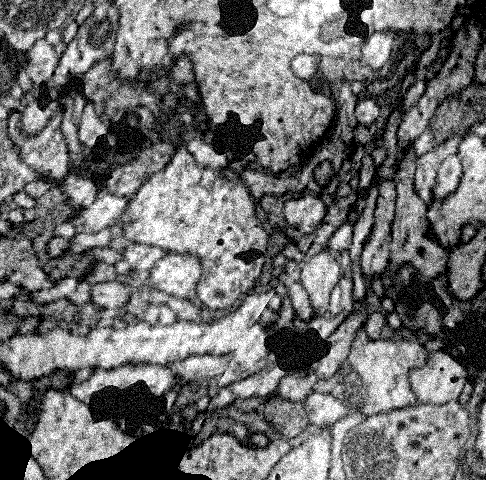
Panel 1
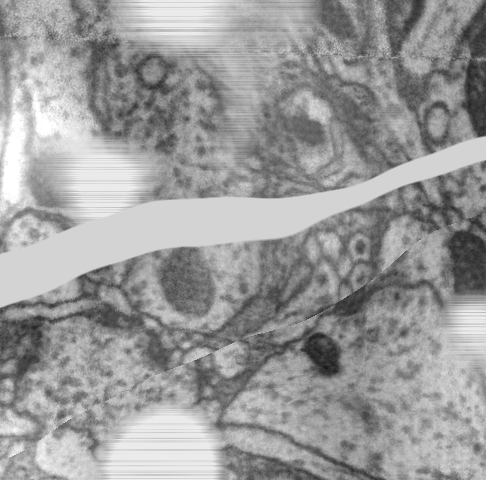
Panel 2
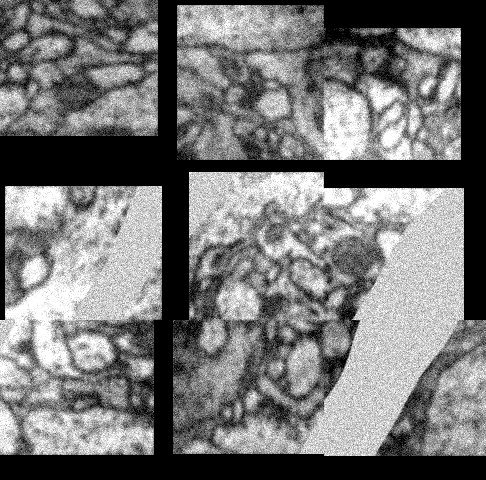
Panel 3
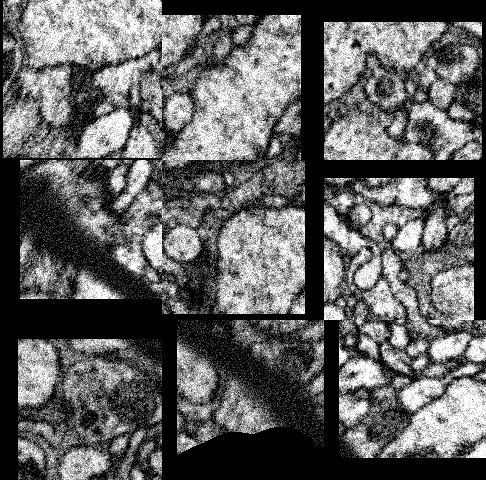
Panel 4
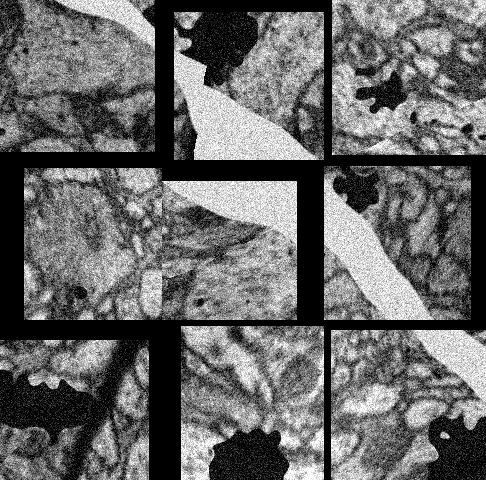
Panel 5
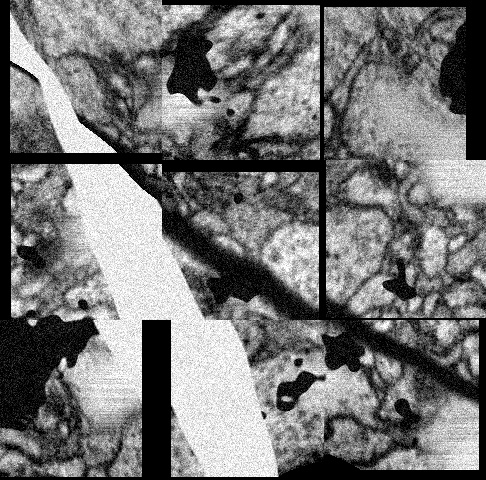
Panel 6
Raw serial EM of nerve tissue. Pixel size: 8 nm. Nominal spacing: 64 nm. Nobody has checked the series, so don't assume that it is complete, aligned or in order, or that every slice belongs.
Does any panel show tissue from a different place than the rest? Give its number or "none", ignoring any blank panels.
2

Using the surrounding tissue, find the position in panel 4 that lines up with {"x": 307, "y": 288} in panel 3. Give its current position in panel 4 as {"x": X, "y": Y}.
{"x": 428, "y": 144}

